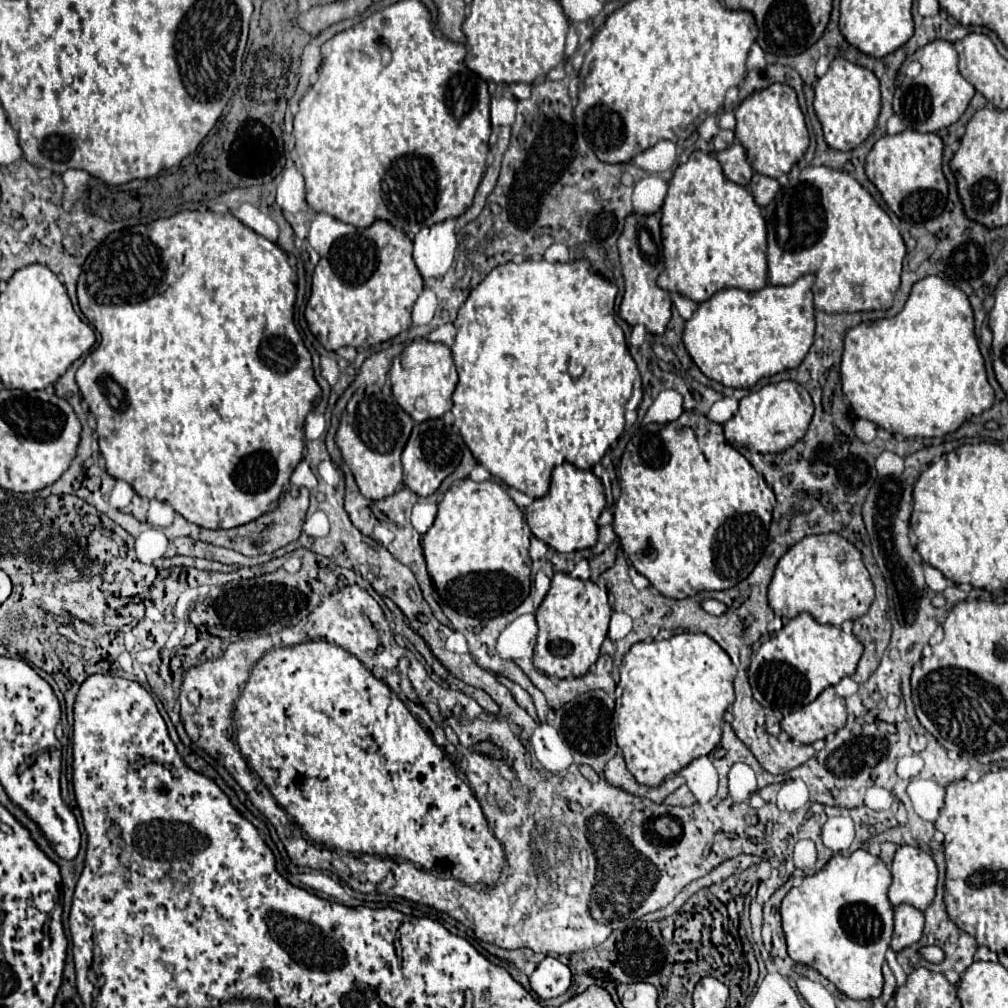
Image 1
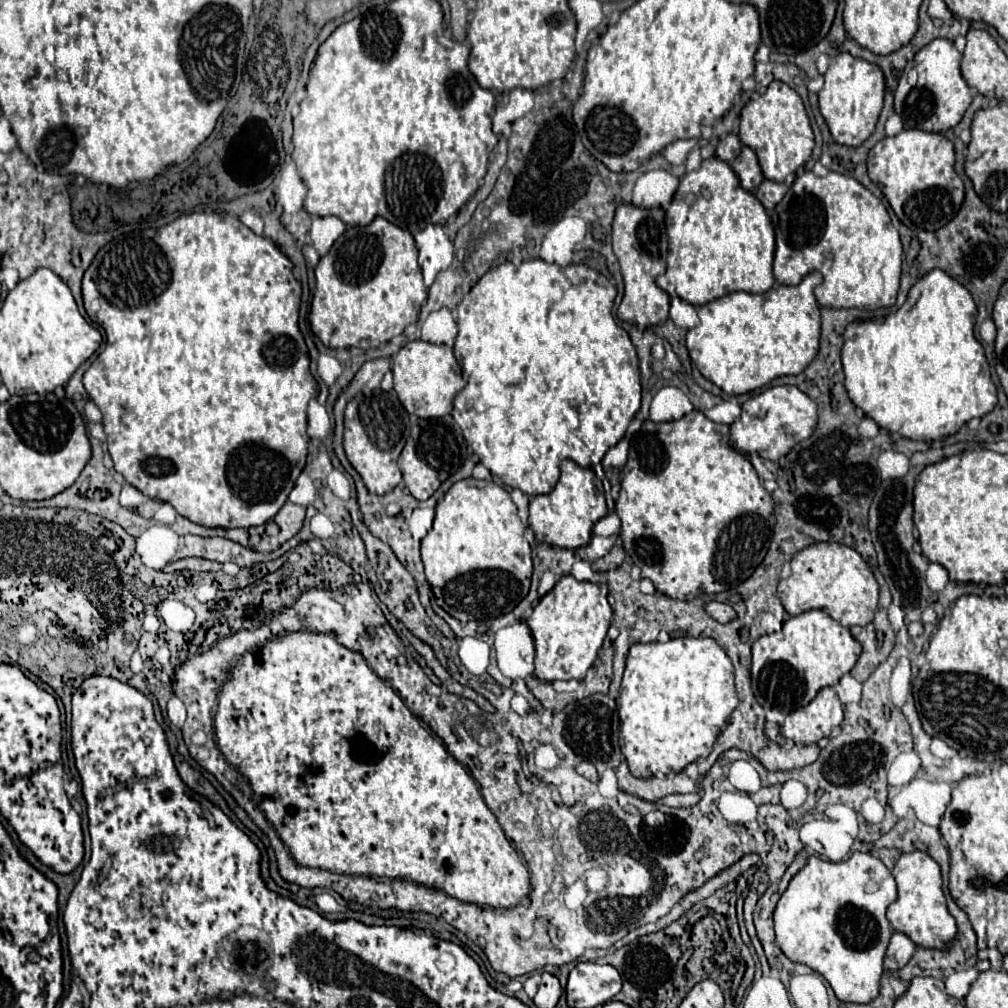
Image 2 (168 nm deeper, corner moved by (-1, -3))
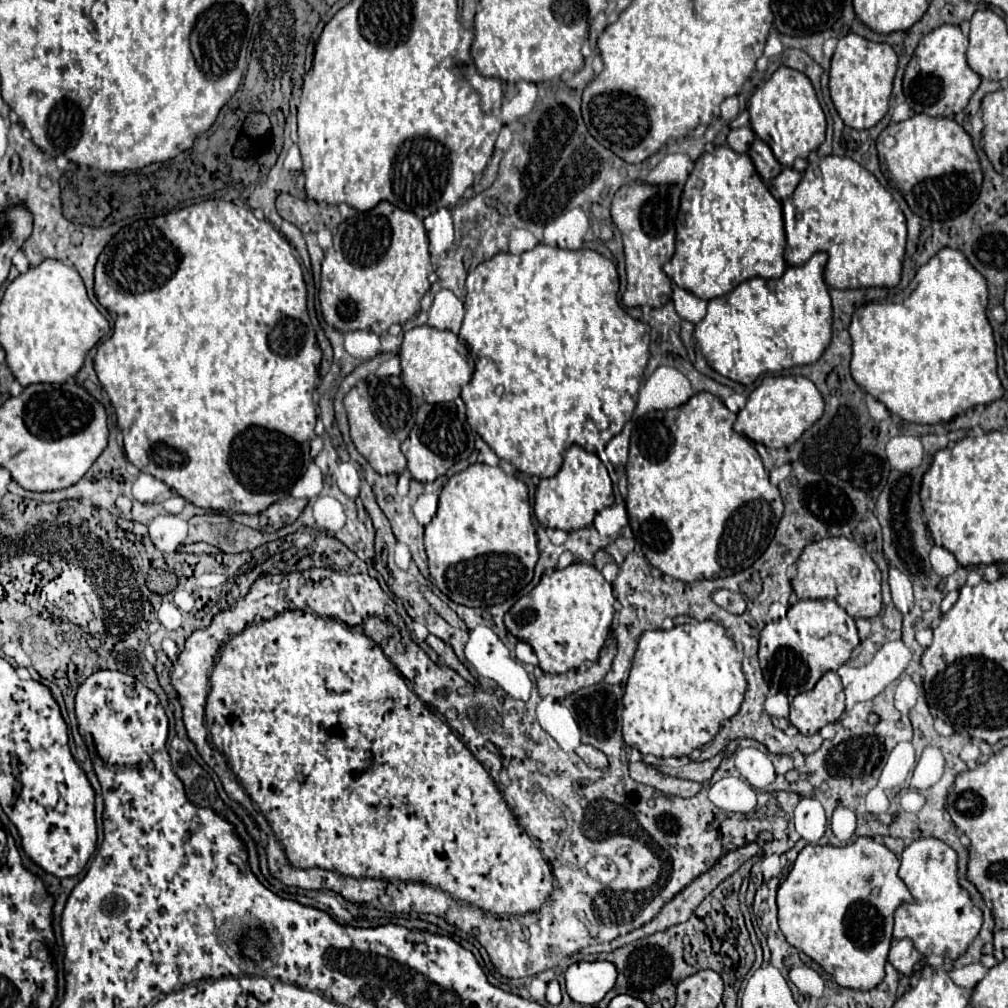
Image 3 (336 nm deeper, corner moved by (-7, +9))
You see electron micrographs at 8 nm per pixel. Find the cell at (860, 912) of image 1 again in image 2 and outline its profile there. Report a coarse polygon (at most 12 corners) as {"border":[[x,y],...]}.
{"border":[[871,853],[809,857],[775,941],[839,1001],[879,995],[897,885]]}

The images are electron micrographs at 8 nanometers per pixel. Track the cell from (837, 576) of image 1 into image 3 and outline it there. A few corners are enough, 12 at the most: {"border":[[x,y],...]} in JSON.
{"border":[[847,537],[809,543],[791,585],[853,619],[881,609],[881,571]]}

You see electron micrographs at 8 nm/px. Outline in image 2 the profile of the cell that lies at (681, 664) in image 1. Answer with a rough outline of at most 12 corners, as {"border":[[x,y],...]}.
{"border":[[711,637],[635,643],[619,695],[631,775],[705,759],[737,707]]}

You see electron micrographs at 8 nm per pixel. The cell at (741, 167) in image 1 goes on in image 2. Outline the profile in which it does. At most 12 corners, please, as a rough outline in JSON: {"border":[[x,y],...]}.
{"border":[[749,147],[729,165],[741,185],[755,191],[763,183],[757,155]]}

